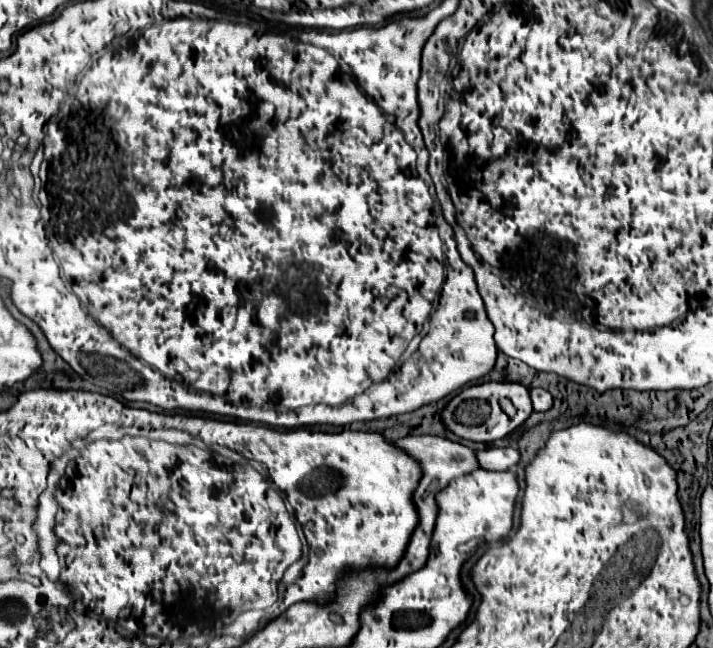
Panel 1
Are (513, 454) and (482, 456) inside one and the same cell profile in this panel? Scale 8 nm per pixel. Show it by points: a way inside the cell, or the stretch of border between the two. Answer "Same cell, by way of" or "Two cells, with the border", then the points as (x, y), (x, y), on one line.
Same cell, by way of (511, 460)

